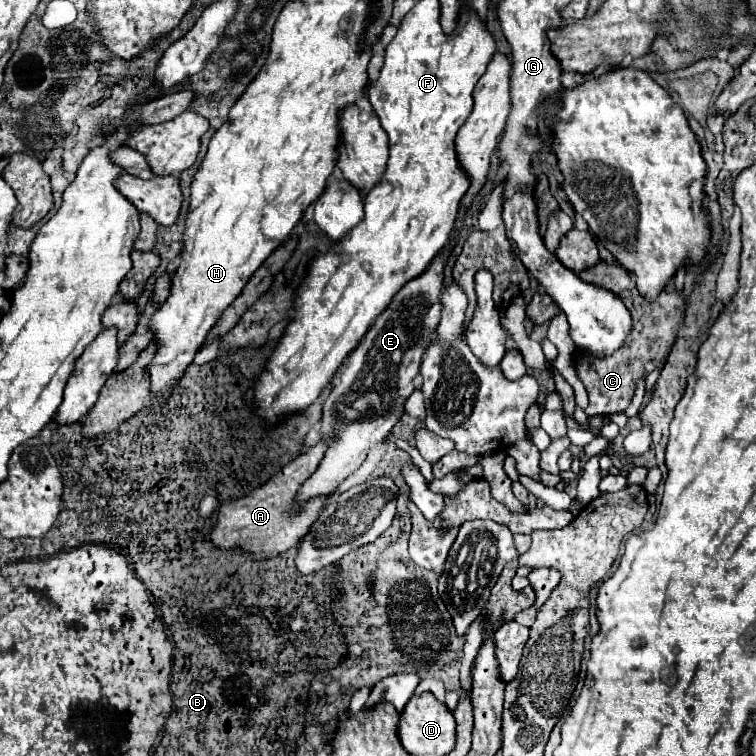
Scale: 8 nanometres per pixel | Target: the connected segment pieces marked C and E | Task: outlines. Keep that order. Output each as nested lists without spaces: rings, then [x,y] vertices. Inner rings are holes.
[[[600,262],[594,268],[578,272],[578,276],[584,282],[590,282],[594,286],[614,292],[618,298],[622,298],[622,302],[626,304],[626,308],[632,314],[632,324],[634,324],[632,334],[630,334],[628,342],[616,354],[612,354],[608,358],[596,358],[586,352],[578,352],[576,362],[574,362],[574,366],[578,370],[578,378],[582,380],[586,392],[588,392],[588,400],[590,400],[590,404],[586,406],[584,412],[588,416],[596,416],[596,414],[610,416],[614,412],[624,412],[632,404],[634,390],[636,390],[636,384],[640,378],[644,378],[648,372],[664,366],[666,356],[668,356],[672,344],[676,342],[678,330],[684,324],[686,302],[676,292],[674,282],[668,282],[668,286],[662,290],[662,294],[654,302],[648,302],[646,298],[642,298],[638,294],[634,274],[624,270],[618,264],[610,266],[606,262]]]
[[[446,252],[436,256],[432,260],[432,264],[426,268],[426,272],[422,272],[422,276],[410,280],[392,298],[390,306],[376,318],[374,326],[366,332],[366,336],[362,338],[358,348],[352,352],[350,362],[344,368],[344,372],[340,372],[334,378],[334,388],[332,388],[328,400],[324,402],[324,418],[322,418],[322,438],[328,442],[328,450],[326,450],[324,460],[320,462],[318,470],[300,488],[300,492],[296,496],[298,504],[304,504],[312,496],[334,494],[340,488],[340,484],[364,462],[364,458],[370,452],[370,448],[376,446],[380,440],[384,440],[390,434],[390,430],[394,428],[394,424],[400,420],[400,416],[404,412],[404,400],[414,390],[412,380],[418,374],[420,362],[422,362],[422,354],[430,346],[432,334],[436,332],[436,326],[440,322],[442,306],[440,306],[438,294],[440,294],[440,290],[444,286],[442,284],[442,270],[444,270],[446,256],[448,256]]]

